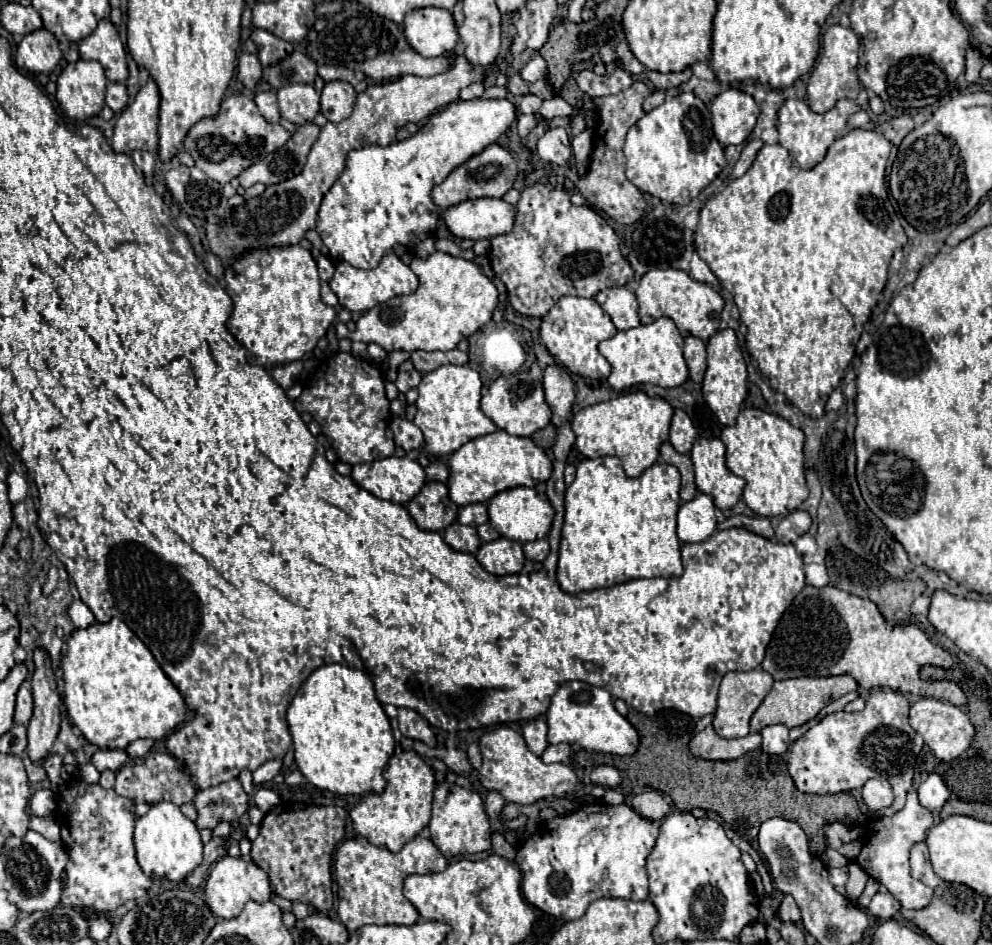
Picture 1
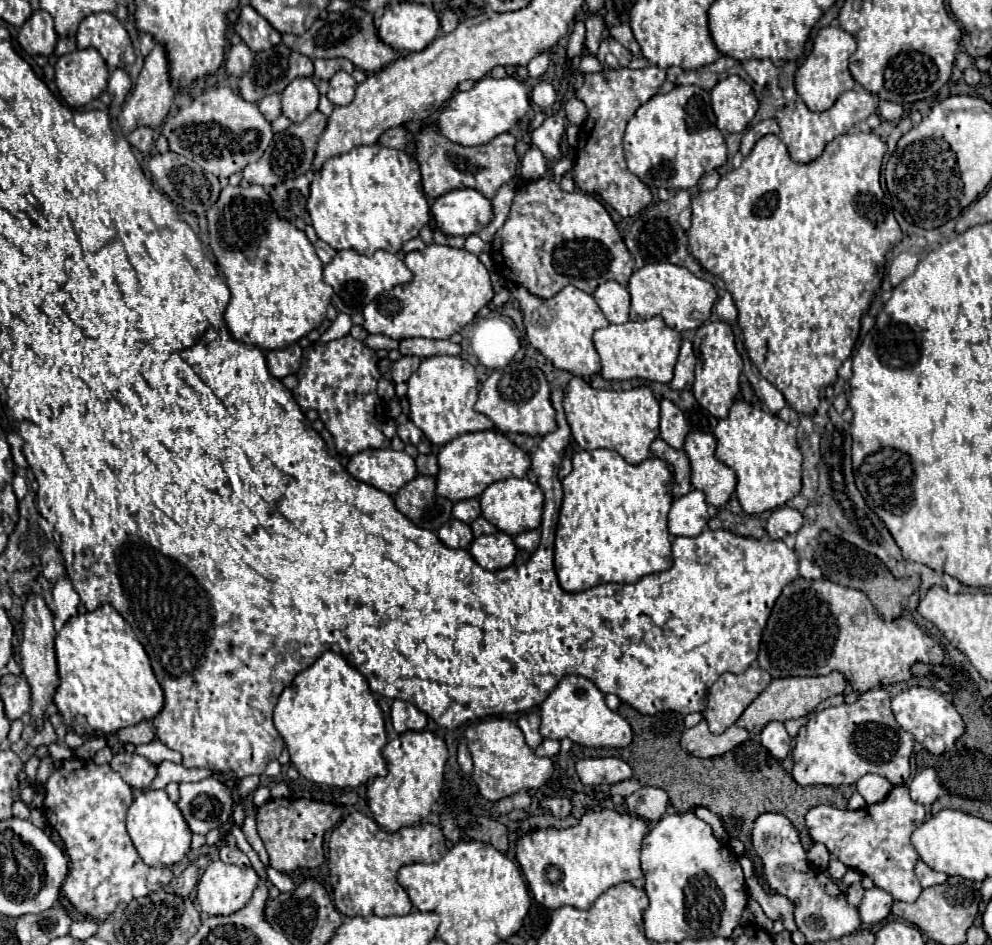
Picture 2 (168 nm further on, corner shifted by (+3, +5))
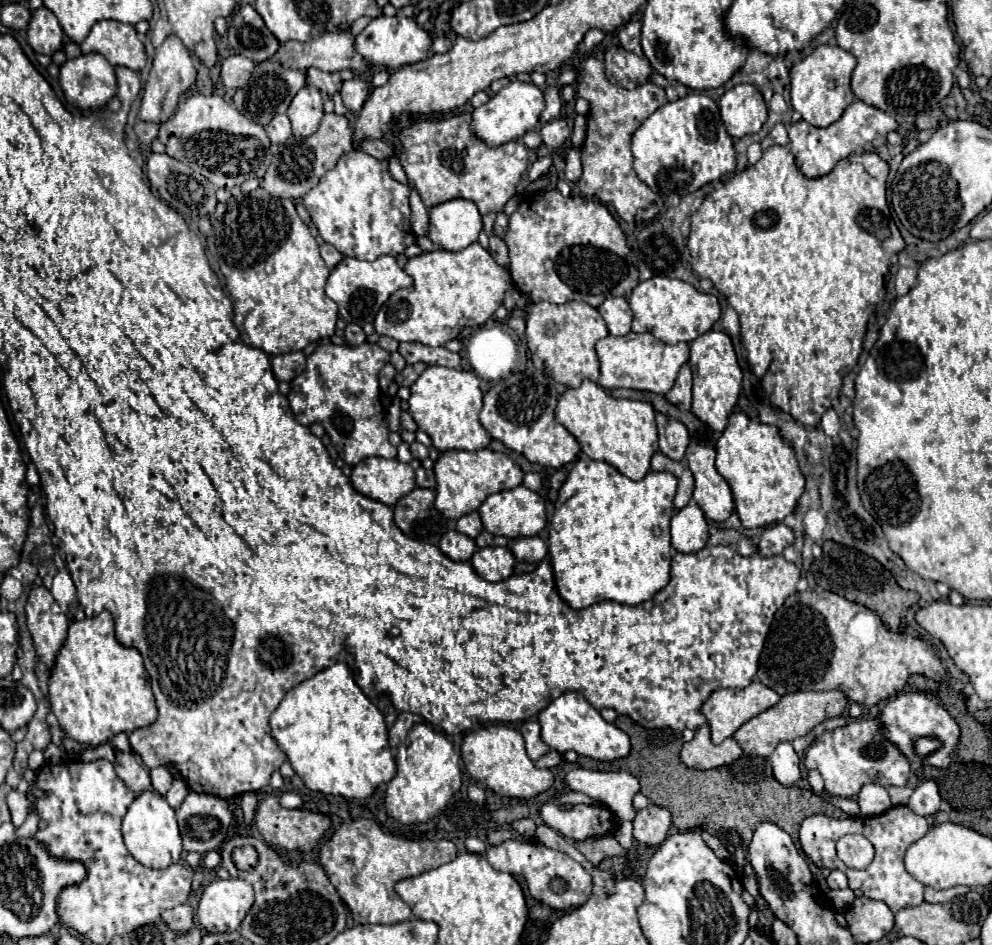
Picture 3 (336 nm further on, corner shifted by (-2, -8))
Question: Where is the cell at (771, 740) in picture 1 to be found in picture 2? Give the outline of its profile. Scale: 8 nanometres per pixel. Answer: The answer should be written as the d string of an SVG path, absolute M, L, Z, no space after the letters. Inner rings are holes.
M769 722L761 732L761 744L773 754L773 758L783 760L791 752L791 736L781 722Z

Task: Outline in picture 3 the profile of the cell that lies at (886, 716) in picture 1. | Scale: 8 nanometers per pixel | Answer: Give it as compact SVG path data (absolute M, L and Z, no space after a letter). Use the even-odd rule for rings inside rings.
M870 715L866 719L852 721L846 727L836 727L832 731L824 731L824 733L816 735L814 743L806 749L804 765L806 765L806 771L816 769L822 775L824 789L834 797L854 797L854 795L858 795L858 791L866 783L876 783L876 785L882 785L882 787L904 787L910 779L908 759L904 757L904 753L892 741L886 739L886 735L882 731L882 723L874 715Z

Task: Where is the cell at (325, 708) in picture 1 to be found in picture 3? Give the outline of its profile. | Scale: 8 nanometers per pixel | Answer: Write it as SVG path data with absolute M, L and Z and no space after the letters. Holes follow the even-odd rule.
M334 663L290 689L272 713L270 727L296 775L310 791L362 799L396 775L384 717L360 691L346 663Z

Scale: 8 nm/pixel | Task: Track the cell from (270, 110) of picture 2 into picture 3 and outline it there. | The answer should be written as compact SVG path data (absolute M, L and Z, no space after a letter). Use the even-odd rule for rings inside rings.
M276 115L266 125L266 133L268 133L268 137L270 137L272 143L284 143L288 137L292 137L292 129L290 129L288 115Z

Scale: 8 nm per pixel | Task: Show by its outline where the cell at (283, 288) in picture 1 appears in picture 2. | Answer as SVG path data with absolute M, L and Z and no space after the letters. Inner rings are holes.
M225 186L215 206L211 206L211 210L207 212L207 222L209 246L231 290L231 300L225 310L225 322L235 340L255 344L261 350L281 350L309 334L313 328L321 326L333 296L333 288L321 280L323 262L315 254L315 248L305 232L275 214L271 196L263 186Z

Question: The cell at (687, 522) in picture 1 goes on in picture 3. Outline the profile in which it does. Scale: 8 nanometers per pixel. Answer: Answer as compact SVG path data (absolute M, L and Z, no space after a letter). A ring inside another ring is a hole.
M690 501L672 517L672 547L678 553L696 553L708 541L708 525L704 511Z

